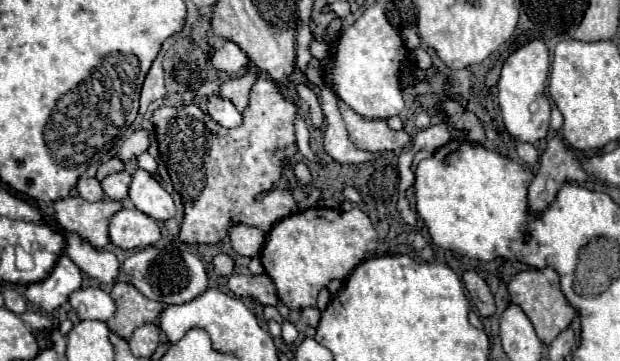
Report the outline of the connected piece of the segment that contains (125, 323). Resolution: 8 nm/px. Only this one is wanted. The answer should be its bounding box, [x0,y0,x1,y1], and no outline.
[108,281,162,339]

